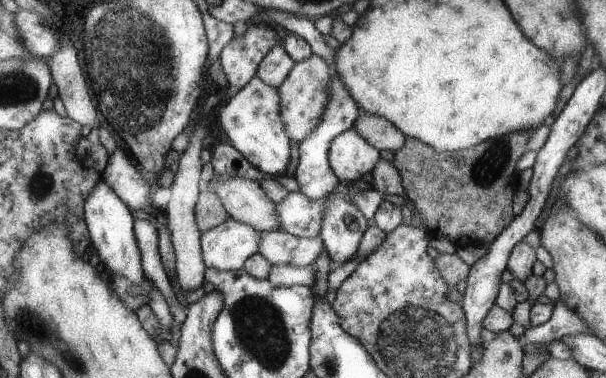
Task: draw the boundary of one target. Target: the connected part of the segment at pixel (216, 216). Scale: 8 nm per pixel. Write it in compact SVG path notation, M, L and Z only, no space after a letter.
M213 189L200 191L194 216L201 234L225 223L230 218L219 195Z

